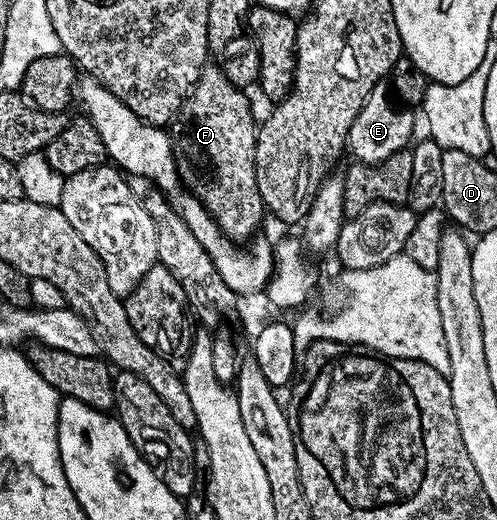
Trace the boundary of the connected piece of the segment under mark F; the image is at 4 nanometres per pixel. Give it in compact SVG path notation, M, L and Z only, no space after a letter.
M212 67L202 69L198 82L184 99L187 111L171 121L172 152L176 156L176 171L192 195L216 219L225 236L244 242L266 216L256 181L258 120L252 117L249 93L230 82L223 67Z

